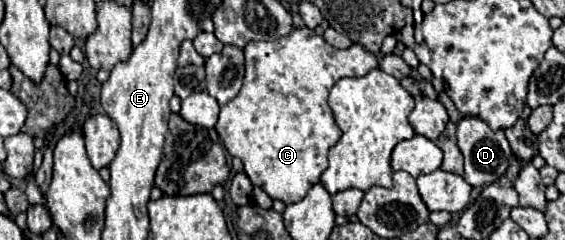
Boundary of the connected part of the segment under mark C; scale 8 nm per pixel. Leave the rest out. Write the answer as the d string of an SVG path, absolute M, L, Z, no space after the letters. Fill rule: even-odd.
M303 26L293 28L289 36L269 42L249 42L245 46L245 80L241 92L221 108L215 130L223 140L223 146L231 156L237 156L249 180L263 188L273 200L285 204L303 200L313 184L319 184L323 170L327 168L327 152L341 138L341 130L327 104L331 86L345 76L363 76L371 68L377 68L379 60L375 54L365 52L361 44L349 48L333 48L315 30Z

